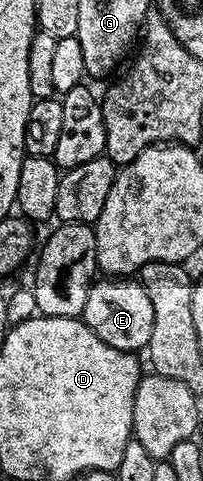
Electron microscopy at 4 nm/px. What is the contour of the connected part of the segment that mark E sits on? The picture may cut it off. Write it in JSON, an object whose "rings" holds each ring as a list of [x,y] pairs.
{"rings":[[[95,281],[88,292],[88,300],[84,304],[84,312],[80,318],[93,334],[100,336],[100,340],[104,340],[104,344],[117,350],[139,352],[138,350],[145,351],[150,345],[154,323],[152,300],[148,300],[148,292],[142,287],[141,281]]]}

